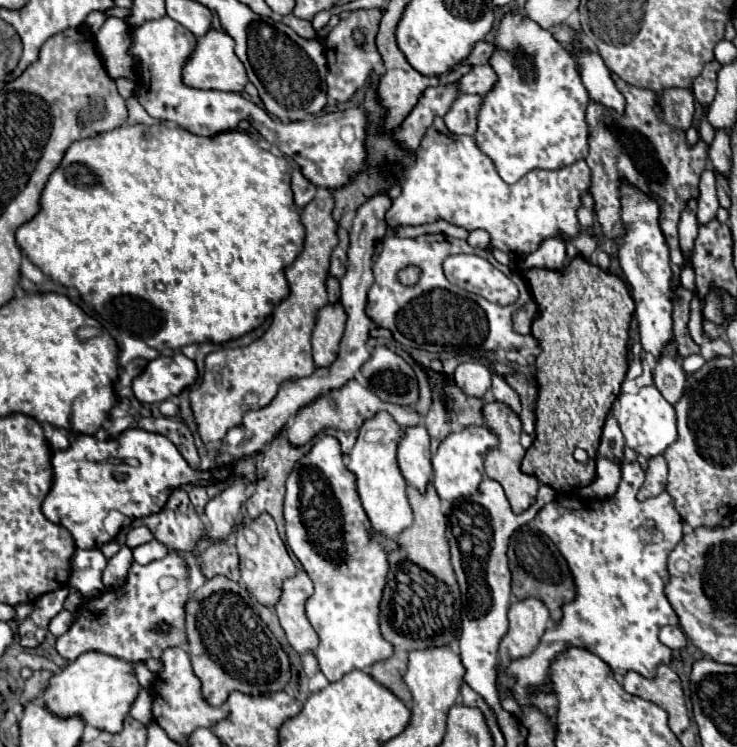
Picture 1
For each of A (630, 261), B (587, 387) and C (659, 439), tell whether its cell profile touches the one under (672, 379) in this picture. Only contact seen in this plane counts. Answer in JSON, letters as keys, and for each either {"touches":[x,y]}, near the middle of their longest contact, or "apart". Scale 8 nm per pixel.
{"A":{"touches":[664,349]},"B":"apart","C":{"touches":[663,396]}}

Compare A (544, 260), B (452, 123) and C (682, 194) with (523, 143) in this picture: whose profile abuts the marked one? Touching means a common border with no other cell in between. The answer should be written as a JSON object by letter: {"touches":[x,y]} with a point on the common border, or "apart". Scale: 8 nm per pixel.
{"A":"apart","B":{"touches":[477,114]},"C":{"touches":[588,129]}}

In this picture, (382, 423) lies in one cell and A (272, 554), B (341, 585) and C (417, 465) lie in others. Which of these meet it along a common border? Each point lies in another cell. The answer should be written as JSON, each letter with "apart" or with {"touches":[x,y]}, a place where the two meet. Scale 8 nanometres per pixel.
{"A":"apart","B":{"touches":[362,505]},"C":{"touches":[397,460]}}

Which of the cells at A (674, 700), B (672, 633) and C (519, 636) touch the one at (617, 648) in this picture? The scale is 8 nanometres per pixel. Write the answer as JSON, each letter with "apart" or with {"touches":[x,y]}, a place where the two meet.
{"A":{"touches":[640,674]},"B":{"touches":[660,639]},"C":{"touches":[527,654]}}

